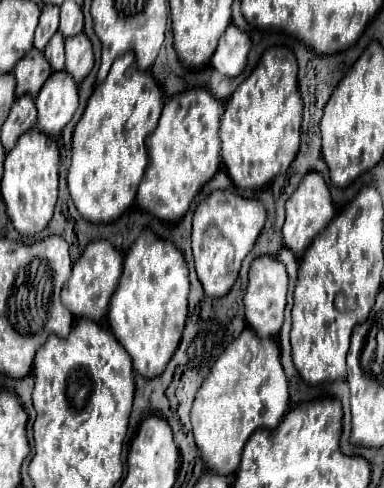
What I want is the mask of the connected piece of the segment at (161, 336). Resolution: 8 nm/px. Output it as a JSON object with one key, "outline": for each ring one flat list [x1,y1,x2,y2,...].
{"outline":[[145,228,125,254,123,274,109,302,109,326,133,360,135,374,155,378,175,354,185,324,189,304,189,270,183,252,169,240]]}

